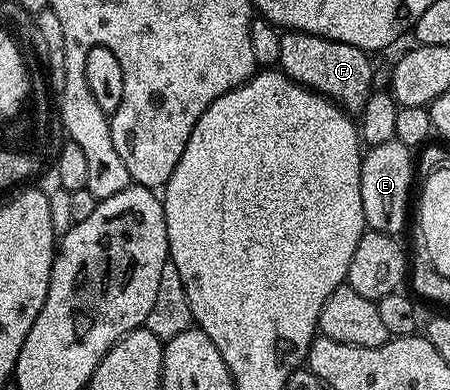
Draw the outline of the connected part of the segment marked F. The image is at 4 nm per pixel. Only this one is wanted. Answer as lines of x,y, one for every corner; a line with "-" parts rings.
299,29
283,32
279,43
280,55
277,64
282,72
301,85
313,89
315,93
322,93
330,100
337,101
347,113
361,113
364,103
368,103
375,88
374,65
370,62
371,54
367,50

